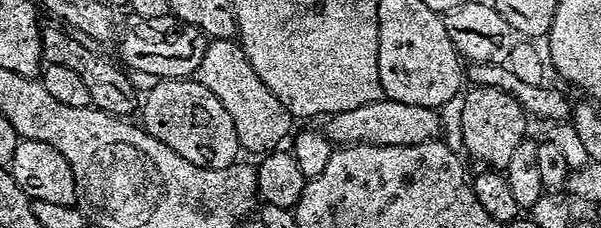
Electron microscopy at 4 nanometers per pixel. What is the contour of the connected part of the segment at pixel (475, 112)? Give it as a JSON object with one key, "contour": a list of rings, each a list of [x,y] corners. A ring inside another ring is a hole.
{"contour":[[[476,85],[468,88],[466,93],[462,98],[463,110],[459,113],[459,133],[463,136],[464,147],[467,148],[466,156],[480,161],[483,164],[480,166],[488,170],[506,170],[509,159],[513,159],[513,151],[517,151],[519,144],[528,136],[528,113],[521,107],[521,103],[517,103],[517,99],[505,95],[505,91],[497,91],[497,87]]]}

